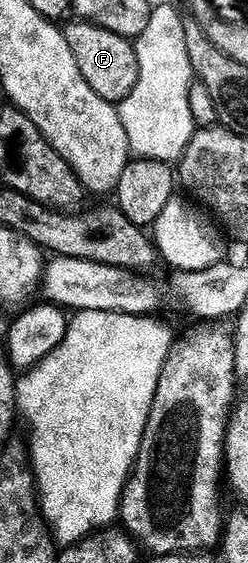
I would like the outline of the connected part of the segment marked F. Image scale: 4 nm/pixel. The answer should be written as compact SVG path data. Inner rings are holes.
M75 19L68 29L62 30L61 41L66 49L73 51L73 59L77 61L77 68L85 83L89 83L89 87L93 87L93 91L97 91L101 99L118 103L129 96L137 81L139 68L135 58L135 46L128 38L108 29L101 29L92 21Z

